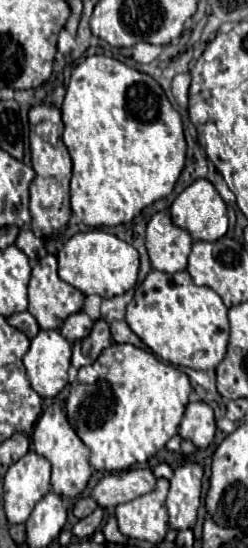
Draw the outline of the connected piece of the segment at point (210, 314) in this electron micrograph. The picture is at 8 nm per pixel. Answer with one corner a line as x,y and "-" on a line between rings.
151,270
127,306
127,324
153,354
175,366
209,370
225,356
229,338
227,306
211,288
195,286
185,270
173,276

